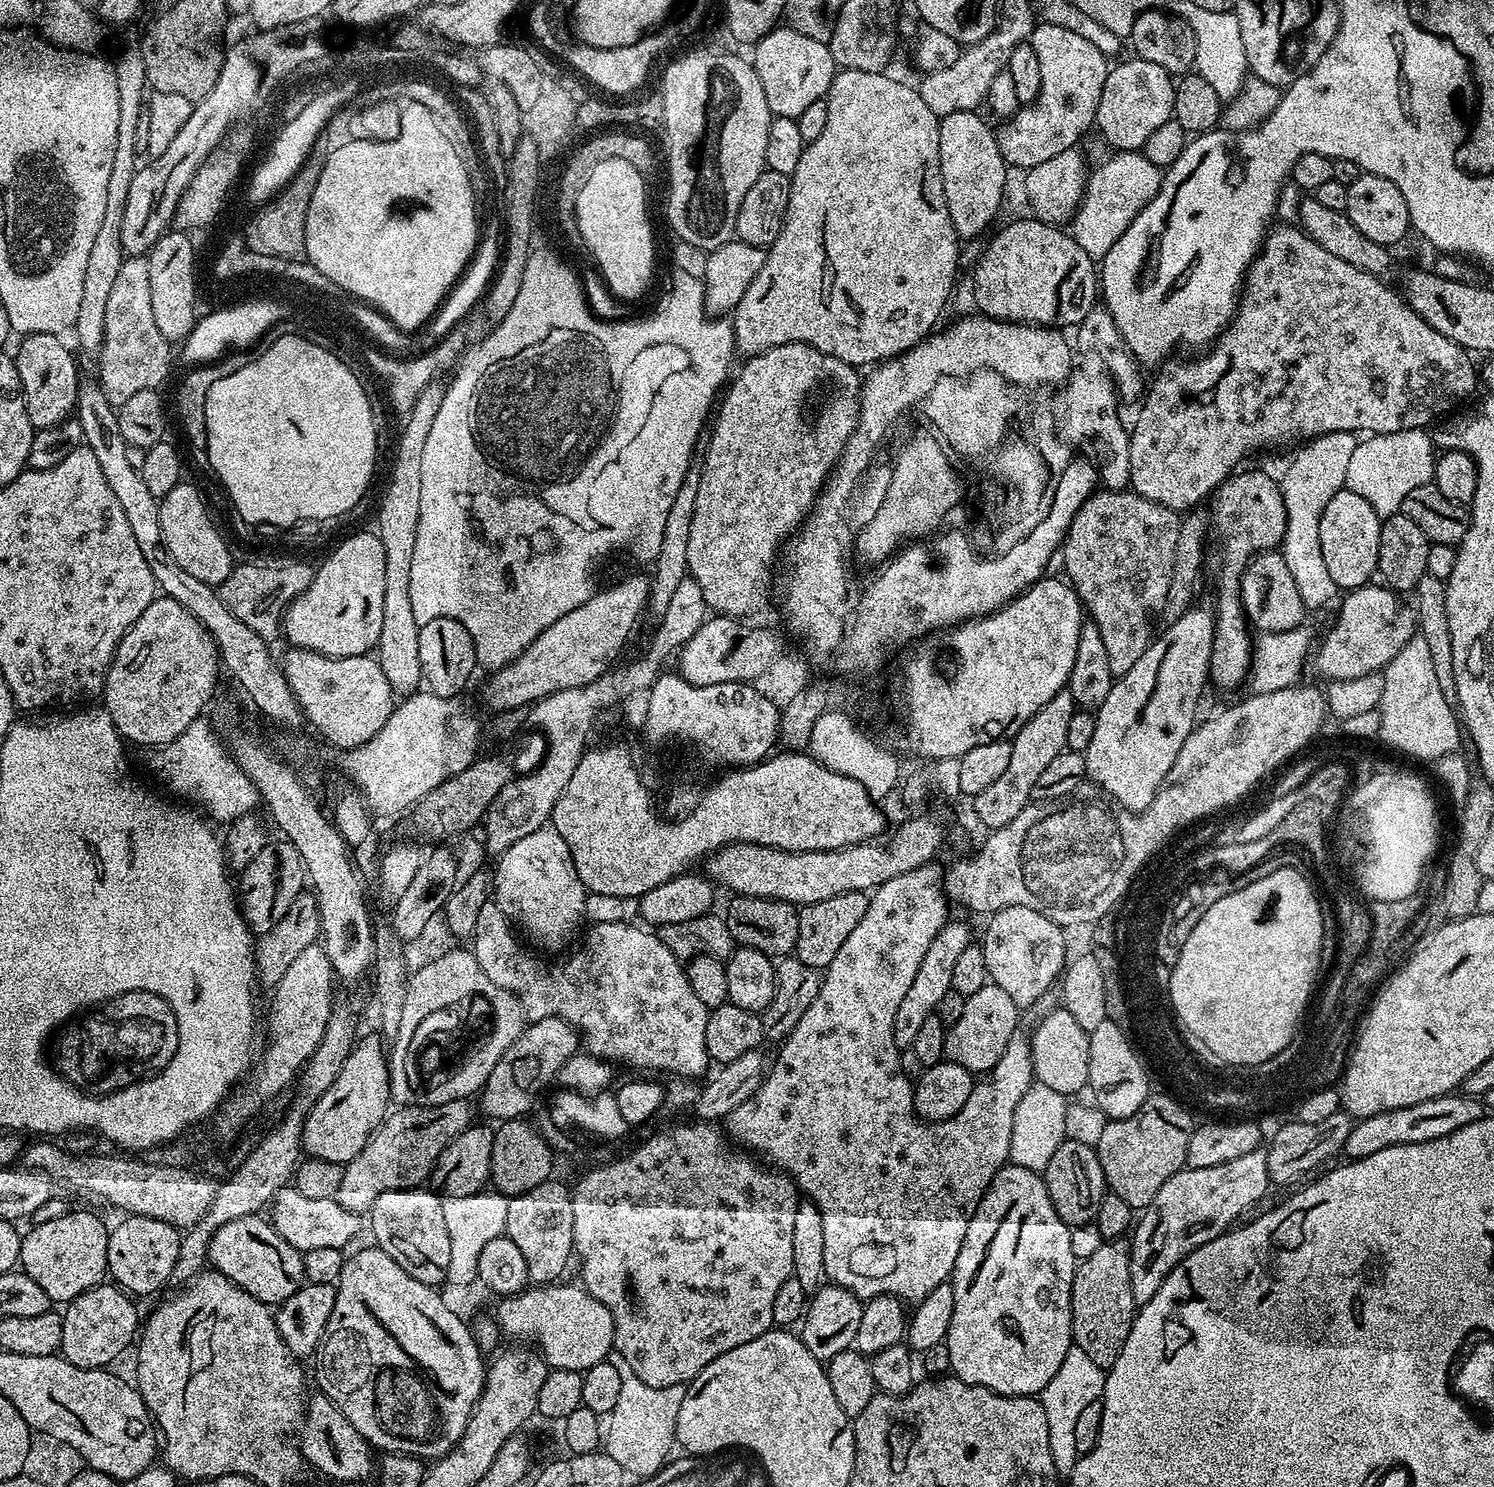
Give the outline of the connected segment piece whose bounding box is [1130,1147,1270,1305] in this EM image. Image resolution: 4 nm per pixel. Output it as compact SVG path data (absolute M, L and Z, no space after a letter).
M1263 1147L1222 1166L1185 1166L1166 1178L1162 1190L1139 1213L1130 1236L1130 1290L1137 1305L1150 1302L1158 1294L1158 1286L1166 1282L1170 1270L1192 1251L1229 1231L1251 1204L1263 1198L1267 1188L1270 1188L1268 1153Z

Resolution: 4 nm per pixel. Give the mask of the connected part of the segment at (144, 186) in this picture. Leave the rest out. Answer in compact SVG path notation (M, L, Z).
M217 86L213 92L195 101L186 126L178 130L174 142L166 146L161 156L139 169L136 177L130 182L130 194L126 194L126 206L122 214L120 241L128 256L143 256L152 251L157 240L169 231L170 221L176 212L176 204L183 198L192 176L199 168L201 161L220 145L220 139L228 132L228 126L234 122L231 112L232 88Z

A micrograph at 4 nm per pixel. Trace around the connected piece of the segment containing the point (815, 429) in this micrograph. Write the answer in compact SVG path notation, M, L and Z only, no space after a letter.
M783 344L774 346L757 356L749 356L743 361L744 369L735 373L734 379L727 385L719 405L720 414L715 415L711 425L712 437L708 440L708 450L704 454L704 460L700 464L700 481L698 482L698 498L694 502L694 522L690 522L690 547L688 551L688 573L702 588L705 602L713 613L730 616L733 618L748 618L751 612L756 612L764 604L768 596L768 575L777 563L777 552L781 536L788 528L795 524L804 507L825 486L828 475L833 475L837 461L843 454L851 435L854 434L856 423L859 422L860 389L862 376L856 372L853 365L842 362L830 354L822 354L816 348L808 344Z

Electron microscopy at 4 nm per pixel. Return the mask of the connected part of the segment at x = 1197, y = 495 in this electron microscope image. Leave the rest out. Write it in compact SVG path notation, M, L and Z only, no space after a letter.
M1280 224L1276 229L1274 228L1265 235L1264 242L1261 244L1259 252L1256 253L1255 260L1248 268L1248 275L1244 278L1242 295L1238 300L1236 315L1232 317L1231 324L1222 333L1225 345L1220 362L1226 367L1226 370L1222 370L1220 378L1222 378L1222 390L1224 390L1224 396L1228 402L1226 412L1230 416L1234 416L1236 432L1228 432L1230 436L1218 436L1218 432L1200 432L1198 436L1196 436L1196 432L1190 432L1190 430L1184 432L1178 416L1176 414L1170 416L1170 400L1164 402L1164 396L1160 396L1160 392L1156 392L1151 387L1147 389L1146 395L1143 397L1142 403L1144 402L1144 405L1141 406L1140 413L1136 416L1136 425L1130 428L1131 440L1126 453L1126 471L1131 480L1131 491L1137 492L1139 496L1150 502L1158 502L1162 506L1172 508L1179 513L1195 509L1199 505L1196 504L1199 500L1204 499L1205 501L1229 476L1233 475L1234 469L1240 466L1235 466L1235 464L1242 463L1251 452L1256 452L1259 448L1266 447L1267 444L1284 444L1287 440L1297 439L1296 441L1299 441L1301 438L1324 436L1328 432L1391 434L1411 428L1427 429L1428 423L1435 416L1441 415L1440 417L1443 417L1445 414L1451 413L1453 411L1451 408L1455 404L1462 403L1475 390L1476 384L1478 386L1478 368L1472 365L1471 358L1473 357L1469 350L1451 341L1450 338L1444 337L1438 330L1432 329L1411 308L1399 291L1396 291L1397 293L1391 292L1384 285L1385 281L1381 277L1372 276L1358 266L1342 261L1334 253L1324 250L1318 242L1312 240L1308 233L1299 227L1291 228L1288 224Z

